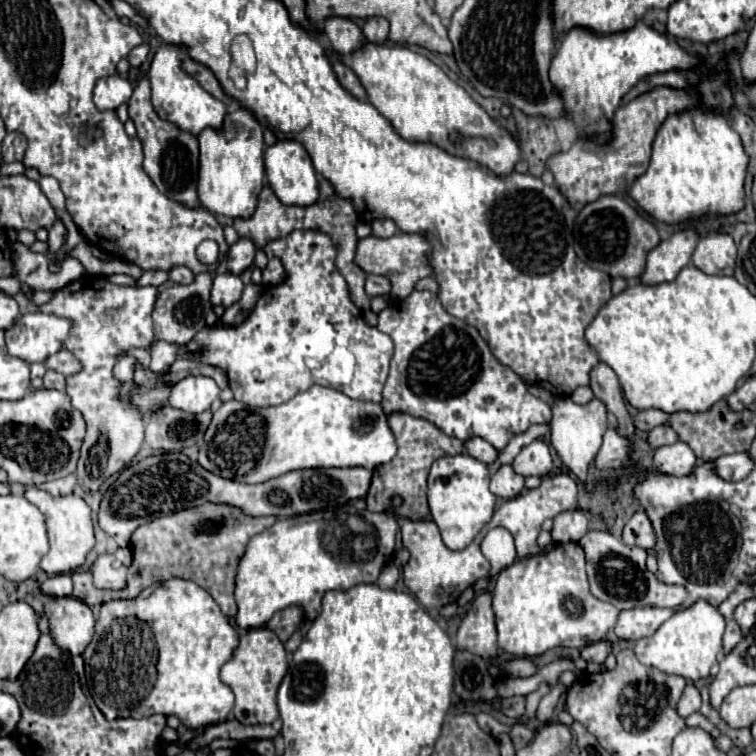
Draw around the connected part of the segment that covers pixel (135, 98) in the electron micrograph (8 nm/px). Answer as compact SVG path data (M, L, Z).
M142 78L138 86L132 92L132 98L128 100L128 114L136 124L138 138L144 148L144 172L150 176L150 180L156 184L156 188L168 196L170 200L188 206L188 208L198 208L198 194L196 194L196 184L198 184L198 138L192 136L190 132L180 130L176 124L162 120L150 102L150 86L148 80Z

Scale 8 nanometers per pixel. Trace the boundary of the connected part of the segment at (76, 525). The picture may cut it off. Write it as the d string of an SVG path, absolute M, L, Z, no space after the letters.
M30 486L24 492L24 498L28 502L32 502L34 506L40 508L40 512L46 516L46 528L48 528L48 538L50 538L50 550L48 554L42 558L40 568L44 572L48 572L50 576L56 574L64 574L64 572L74 572L76 568L80 568L86 560L86 554L92 550L94 546L94 528L92 528L92 518L90 518L90 508L88 504L76 496L76 494L68 494L68 496L52 496L46 490L38 488L38 486Z

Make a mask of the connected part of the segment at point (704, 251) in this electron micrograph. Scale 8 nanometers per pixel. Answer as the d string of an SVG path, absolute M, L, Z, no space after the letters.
M712 234L700 238L692 264L704 274L722 274L732 276L736 262L736 244L730 234Z

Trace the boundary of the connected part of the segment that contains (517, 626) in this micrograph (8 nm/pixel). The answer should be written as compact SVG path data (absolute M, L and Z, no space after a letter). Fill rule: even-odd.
M576 542L554 544L550 550L528 556L524 560L514 562L512 566L504 568L494 584L492 592L492 606L496 614L498 626L498 646L516 658L534 658L542 656L544 652L564 646L564 648L584 648L592 642L600 642L610 628L614 628L620 610L608 602L596 600L588 592L586 568L584 568L584 550Z

